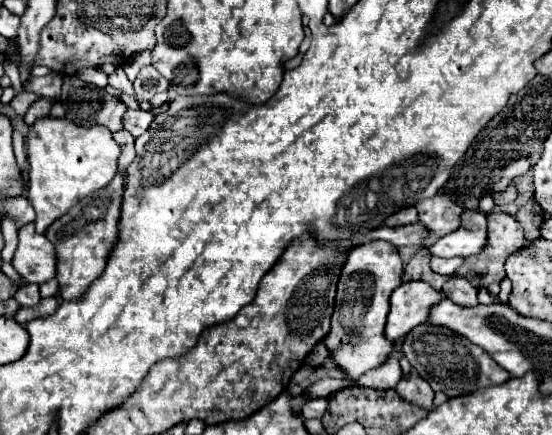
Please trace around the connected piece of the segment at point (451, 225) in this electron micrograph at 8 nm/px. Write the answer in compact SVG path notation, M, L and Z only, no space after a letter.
M439 192L429 200L421 200L421 204L417 204L417 210L419 222L423 222L431 232L429 240L425 240L423 246L429 246L433 244L433 240L457 230L463 212L463 208L455 204L453 196L445 192Z

